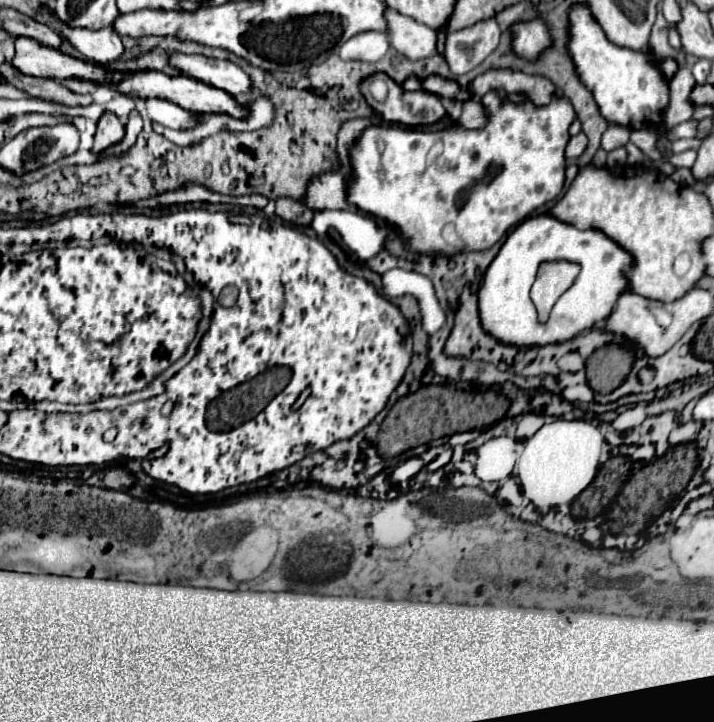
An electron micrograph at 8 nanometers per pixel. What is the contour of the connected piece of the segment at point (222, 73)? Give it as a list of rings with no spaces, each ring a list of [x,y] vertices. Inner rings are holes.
[[[173,54],[171,66],[193,76],[195,80],[221,88],[229,94],[245,94],[245,96],[253,94],[253,84],[251,84],[251,78],[247,76],[247,72],[243,72],[237,64],[233,64],[229,60]]]

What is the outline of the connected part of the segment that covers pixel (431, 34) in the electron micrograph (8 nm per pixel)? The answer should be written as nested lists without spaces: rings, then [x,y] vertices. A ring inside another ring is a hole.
[[[387,8],[387,24],[389,24],[389,38],[391,46],[407,56],[409,60],[425,60],[427,56],[437,54],[437,40],[435,30],[429,26],[403,16],[391,8]]]

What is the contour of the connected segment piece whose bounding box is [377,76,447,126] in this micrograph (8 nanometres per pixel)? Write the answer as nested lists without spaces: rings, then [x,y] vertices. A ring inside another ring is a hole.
[[[385,76],[387,98],[377,108],[379,116],[389,122],[397,122],[403,126],[431,126],[447,116],[443,102],[425,90],[405,92],[391,78]]]

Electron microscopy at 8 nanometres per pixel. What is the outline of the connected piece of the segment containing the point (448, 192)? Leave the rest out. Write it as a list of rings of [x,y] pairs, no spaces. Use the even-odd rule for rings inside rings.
[[[495,90],[483,96],[483,106],[489,112],[489,124],[483,130],[449,128],[449,130],[439,130],[439,132],[423,132],[423,130],[411,130],[411,128],[381,128],[381,126],[367,128],[351,150],[353,176],[349,178],[349,198],[347,200],[351,204],[355,204],[361,212],[387,220],[387,224],[391,224],[397,230],[397,234],[401,234],[401,238],[413,252],[453,256],[455,252],[461,252],[461,250],[485,250],[485,248],[493,246],[495,242],[499,242],[509,232],[509,228],[517,226],[523,218],[527,218],[531,212],[535,212],[539,206],[543,206],[549,200],[555,200],[561,194],[561,188],[565,182],[565,166],[567,166],[565,146],[569,142],[569,126],[575,120],[575,110],[567,98],[557,100],[555,96],[553,96],[551,104],[547,104],[543,108],[533,106],[531,100],[523,102],[523,104],[513,104],[513,102],[503,104]]]

